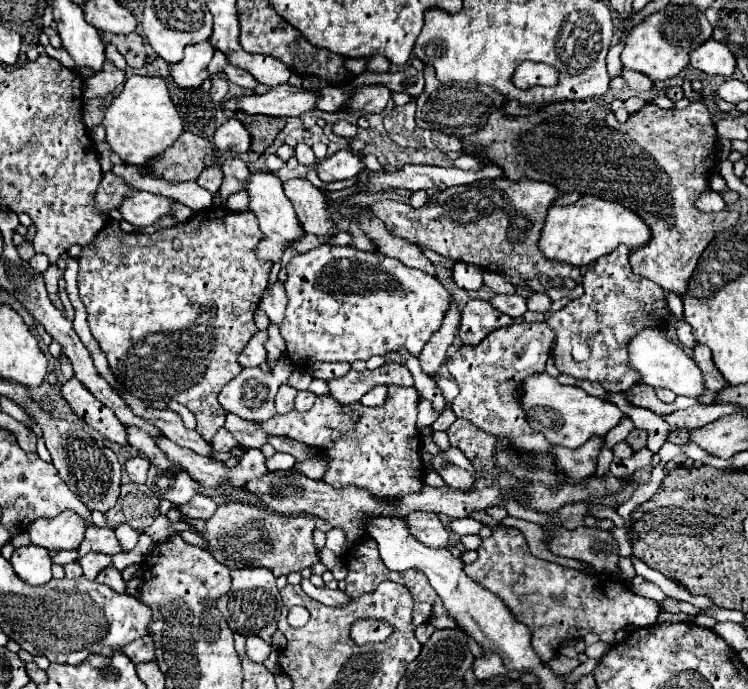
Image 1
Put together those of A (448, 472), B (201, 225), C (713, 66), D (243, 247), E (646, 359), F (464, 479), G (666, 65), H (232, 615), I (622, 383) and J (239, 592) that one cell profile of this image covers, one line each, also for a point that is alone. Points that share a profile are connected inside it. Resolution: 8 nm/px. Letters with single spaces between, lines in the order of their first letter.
A F
B D
C
E
G
H J
I

